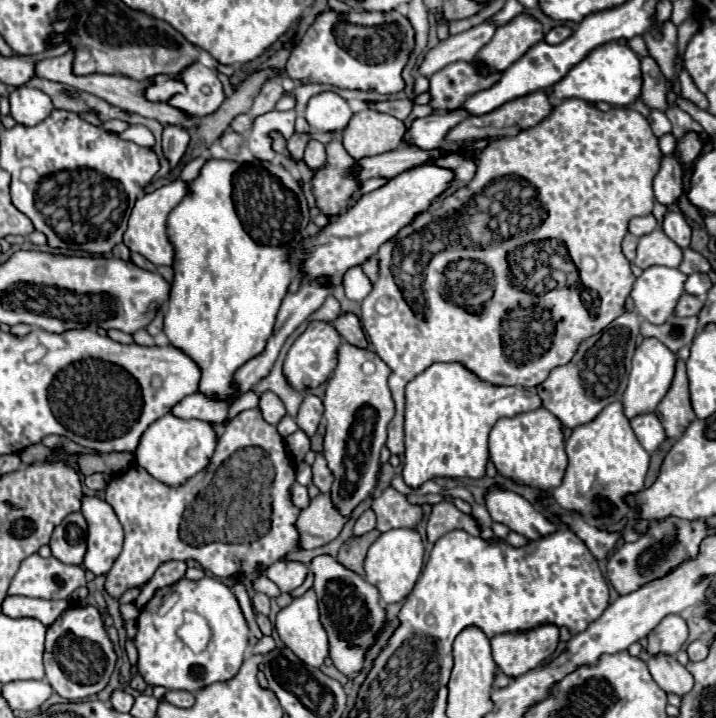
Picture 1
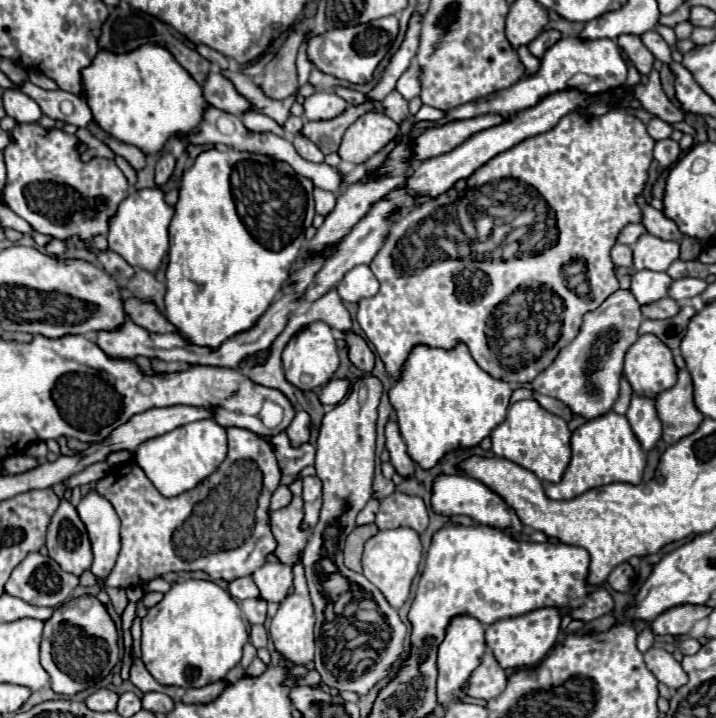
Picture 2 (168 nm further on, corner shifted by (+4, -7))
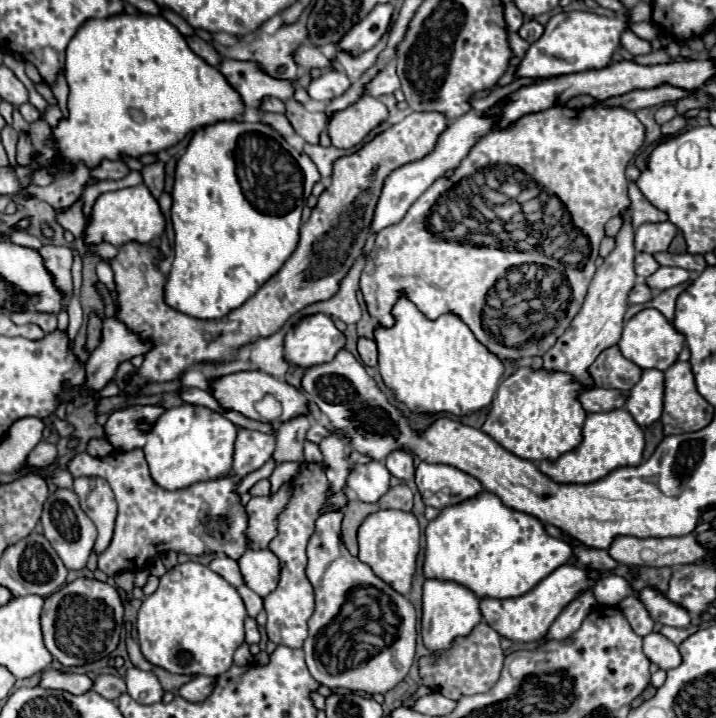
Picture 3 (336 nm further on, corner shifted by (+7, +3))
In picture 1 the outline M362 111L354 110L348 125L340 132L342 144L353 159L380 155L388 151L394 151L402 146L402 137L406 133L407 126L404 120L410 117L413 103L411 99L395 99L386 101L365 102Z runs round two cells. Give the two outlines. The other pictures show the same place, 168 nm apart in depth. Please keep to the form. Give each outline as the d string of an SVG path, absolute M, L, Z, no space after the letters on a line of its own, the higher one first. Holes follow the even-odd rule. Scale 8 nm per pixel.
M411 99L365 102L363 105L364 107L375 109L375 111L392 115L392 117L396 117L400 121L409 118L413 108Z
M362 106L362 111L354 110L354 115L350 118L348 125L340 132L342 144L353 159L380 155L388 151L394 151L402 146L402 137L406 133L407 126L400 119L392 117L386 113L375 111L375 109Z

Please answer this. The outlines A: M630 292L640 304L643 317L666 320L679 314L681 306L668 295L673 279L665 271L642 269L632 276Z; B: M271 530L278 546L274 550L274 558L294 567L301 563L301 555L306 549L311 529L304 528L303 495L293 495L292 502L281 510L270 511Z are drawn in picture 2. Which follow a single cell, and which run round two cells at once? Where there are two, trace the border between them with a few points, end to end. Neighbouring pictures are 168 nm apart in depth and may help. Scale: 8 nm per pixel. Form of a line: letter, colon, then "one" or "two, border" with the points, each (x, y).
A: two, border (668, 295), (654, 301), (641, 307)
B: one

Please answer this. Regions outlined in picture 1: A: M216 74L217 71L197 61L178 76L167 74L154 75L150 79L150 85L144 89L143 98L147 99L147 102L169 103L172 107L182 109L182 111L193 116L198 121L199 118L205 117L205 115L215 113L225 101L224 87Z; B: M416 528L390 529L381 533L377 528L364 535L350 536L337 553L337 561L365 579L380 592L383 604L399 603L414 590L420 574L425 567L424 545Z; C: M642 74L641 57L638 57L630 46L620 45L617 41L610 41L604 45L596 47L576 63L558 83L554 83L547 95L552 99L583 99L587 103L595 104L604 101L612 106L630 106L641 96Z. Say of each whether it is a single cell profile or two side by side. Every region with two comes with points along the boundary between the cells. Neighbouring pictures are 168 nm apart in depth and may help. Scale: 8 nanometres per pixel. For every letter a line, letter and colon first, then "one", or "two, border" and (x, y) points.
A: two, border (176, 77), (185, 85), (185, 90), (175, 94), (167, 102)
B: two, border (381, 533), (369, 545), (366, 551), (363, 563), (365, 575)
C: one

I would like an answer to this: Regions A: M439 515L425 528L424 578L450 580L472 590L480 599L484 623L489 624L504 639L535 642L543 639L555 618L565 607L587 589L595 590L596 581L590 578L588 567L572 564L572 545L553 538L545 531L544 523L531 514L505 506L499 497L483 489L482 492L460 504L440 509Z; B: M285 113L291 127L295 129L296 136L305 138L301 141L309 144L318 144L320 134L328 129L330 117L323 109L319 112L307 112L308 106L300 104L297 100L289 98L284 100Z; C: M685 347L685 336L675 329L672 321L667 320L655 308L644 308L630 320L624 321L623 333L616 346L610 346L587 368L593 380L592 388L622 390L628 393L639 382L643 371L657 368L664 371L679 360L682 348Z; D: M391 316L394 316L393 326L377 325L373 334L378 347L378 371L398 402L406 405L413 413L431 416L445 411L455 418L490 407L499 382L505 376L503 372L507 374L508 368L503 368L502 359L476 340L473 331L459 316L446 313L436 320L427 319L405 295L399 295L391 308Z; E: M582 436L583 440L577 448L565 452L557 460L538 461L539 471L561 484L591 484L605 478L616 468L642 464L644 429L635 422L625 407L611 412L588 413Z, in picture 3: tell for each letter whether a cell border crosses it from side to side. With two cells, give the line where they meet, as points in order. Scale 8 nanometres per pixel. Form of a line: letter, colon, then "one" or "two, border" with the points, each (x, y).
A: two, border (569, 562), (561, 563), (531, 589), (521, 595), (503, 598), (483, 597), (480, 599)
B: one
C: two, border (618, 345), (619, 350), (643, 370)
D: one
E: one

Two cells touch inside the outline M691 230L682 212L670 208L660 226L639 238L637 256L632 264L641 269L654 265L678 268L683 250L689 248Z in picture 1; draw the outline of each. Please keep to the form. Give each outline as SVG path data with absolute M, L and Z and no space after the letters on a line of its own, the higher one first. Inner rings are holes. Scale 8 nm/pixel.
M670 208L664 215L662 224L660 225L664 233L680 247L685 250L689 248L691 243L691 230L686 222L686 218L682 215L682 212L676 208Z
M661 226L639 238L637 256L632 264L641 269L654 265L678 268L683 259L683 250L664 233Z

